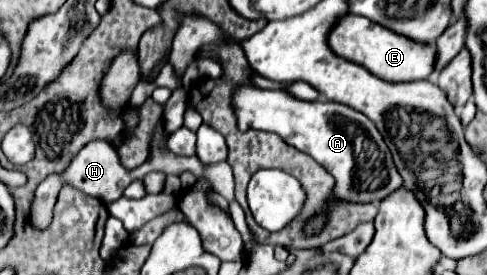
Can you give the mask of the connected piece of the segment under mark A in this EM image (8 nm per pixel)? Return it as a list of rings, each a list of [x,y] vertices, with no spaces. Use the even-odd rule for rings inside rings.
[[[239,87],[233,95],[235,115],[241,131],[261,129],[281,135],[283,141],[311,155],[333,177],[333,197],[327,203],[353,201],[353,203],[381,203],[389,193],[401,187],[401,175],[395,169],[389,147],[385,145],[377,127],[363,113],[333,103],[327,99],[303,101],[289,91],[267,91],[259,87]]]

